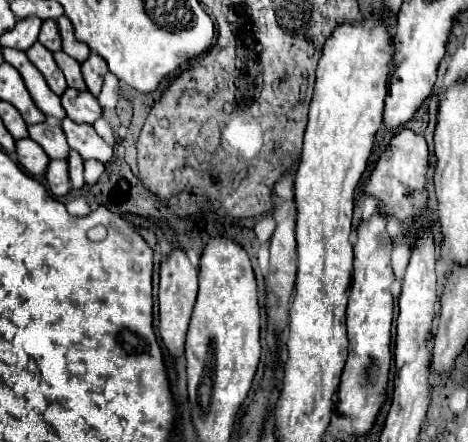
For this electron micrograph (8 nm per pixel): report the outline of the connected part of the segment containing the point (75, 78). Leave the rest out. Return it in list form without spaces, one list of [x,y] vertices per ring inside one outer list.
[[[59,51],[59,53],[53,53],[53,59],[55,59],[55,63],[59,65],[59,69],[63,71],[69,87],[79,89],[79,91],[85,91],[85,89],[87,89],[83,77],[81,77],[79,63],[77,63],[73,57],[69,57],[69,55],[65,55],[63,51]]]

